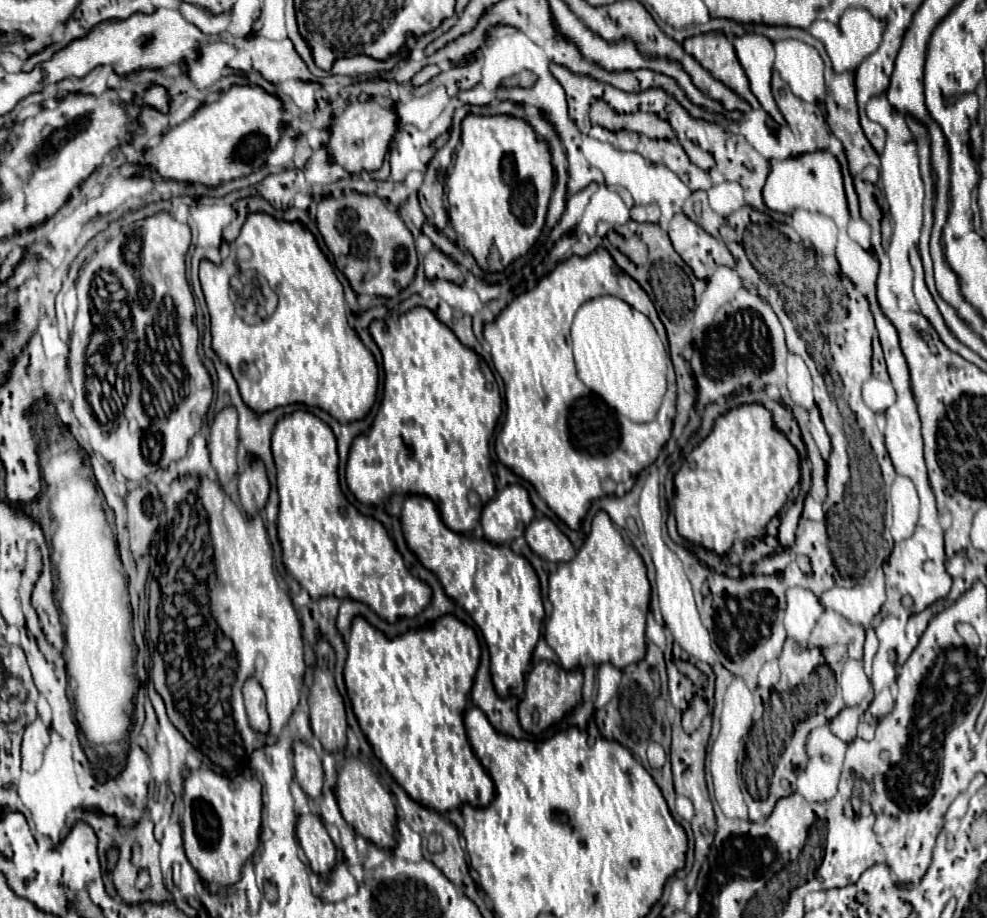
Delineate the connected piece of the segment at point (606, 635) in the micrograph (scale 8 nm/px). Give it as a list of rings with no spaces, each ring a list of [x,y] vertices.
[[[605,511],[593,519],[593,529],[571,563],[559,565],[549,577],[553,611],[545,623],[545,639],[559,655],[563,669],[611,663],[623,669],[645,657],[645,617],[651,585],[641,555],[625,545]]]

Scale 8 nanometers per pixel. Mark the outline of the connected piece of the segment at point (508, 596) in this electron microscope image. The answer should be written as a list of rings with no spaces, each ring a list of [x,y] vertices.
[[[421,495],[405,497],[401,525],[407,547],[425,569],[437,575],[447,597],[461,605],[481,629],[489,649],[491,679],[497,695],[522,699],[527,669],[545,617],[539,579],[533,567],[507,545],[491,545],[485,539],[451,531],[441,521],[433,501]]]

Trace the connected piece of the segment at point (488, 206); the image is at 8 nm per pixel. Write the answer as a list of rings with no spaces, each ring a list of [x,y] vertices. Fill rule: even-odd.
[[[467,115],[447,187],[449,219],[457,237],[463,239],[481,269],[501,273],[517,257],[523,257],[541,235],[553,191],[549,145],[523,119]],[[489,249],[493,249],[491,263],[487,261]]]

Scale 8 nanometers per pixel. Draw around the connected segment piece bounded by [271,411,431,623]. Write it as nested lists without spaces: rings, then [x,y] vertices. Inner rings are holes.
[[[295,411],[295,413],[291,413],[291,415],[285,415],[285,417],[279,419],[279,423],[275,425],[275,431],[273,431],[273,437],[271,437],[271,449],[273,449],[275,467],[277,467],[277,491],[279,491],[279,533],[277,533],[277,537],[279,537],[281,551],[283,551],[283,567],[285,567],[285,571],[287,571],[303,589],[307,589],[307,593],[309,593],[313,599],[319,599],[319,597],[345,599],[345,597],[349,597],[349,599],[353,599],[353,601],[367,603],[367,605],[369,605],[383,621],[387,621],[387,623],[395,623],[395,621],[401,619],[401,617],[415,617],[415,615],[419,615],[419,613],[429,605],[429,601],[431,601],[431,589],[429,589],[429,585],[425,585],[423,581],[415,579],[415,577],[407,571],[407,567],[405,567],[405,563],[403,563],[399,551],[395,549],[395,543],[393,543],[393,541],[389,539],[389,535],[387,535],[387,529],[385,529],[379,521],[361,515],[361,513],[343,497],[343,493],[341,493],[341,489],[339,489],[339,477],[337,477],[337,465],[339,465],[337,443],[335,443],[335,435],[333,435],[333,431],[329,429],[329,425],[323,423],[323,421],[319,421],[315,415],[311,415],[311,413],[307,413],[307,411]]]

